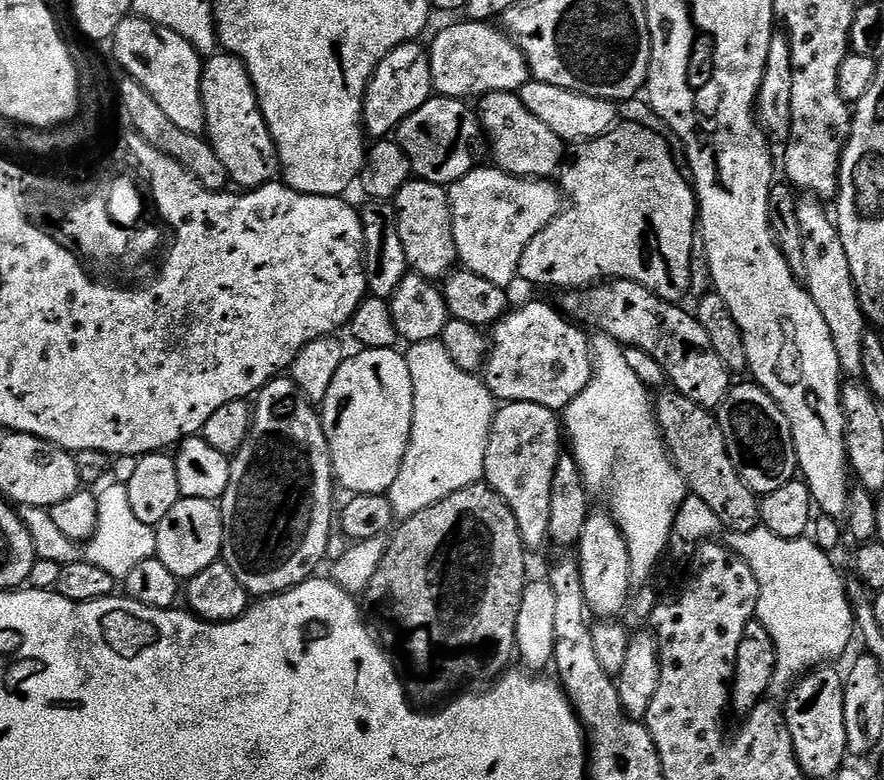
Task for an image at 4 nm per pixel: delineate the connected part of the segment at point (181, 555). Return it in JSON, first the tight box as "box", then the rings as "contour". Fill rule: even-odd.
{"box":[155,498,224,578],"contour":[[[182,498],[155,529],[155,559],[162,561],[166,570],[170,570],[175,576],[181,578],[196,576],[202,570],[206,570],[206,566],[221,559],[224,550],[224,523],[220,517],[219,507],[213,501]]]}

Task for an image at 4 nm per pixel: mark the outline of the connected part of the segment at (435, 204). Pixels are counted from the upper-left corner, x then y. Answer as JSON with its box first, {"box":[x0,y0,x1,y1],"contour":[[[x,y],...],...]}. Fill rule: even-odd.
{"box":[394,178,458,282],"contour":[[[413,178],[406,186],[402,186],[402,190],[398,190],[394,198],[394,207],[398,238],[402,238],[402,250],[406,250],[409,269],[433,282],[447,277],[453,267],[451,264],[455,265],[458,260],[448,188],[443,184]]]}

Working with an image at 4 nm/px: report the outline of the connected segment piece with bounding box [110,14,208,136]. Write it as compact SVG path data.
M129 14L112 36L110 47L120 63L121 73L139 82L170 117L170 122L186 130L186 134L205 135L208 123L202 106L202 57L182 34Z

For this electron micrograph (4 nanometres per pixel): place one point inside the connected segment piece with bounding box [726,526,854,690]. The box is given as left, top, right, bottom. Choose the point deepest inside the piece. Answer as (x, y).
(803, 603)

